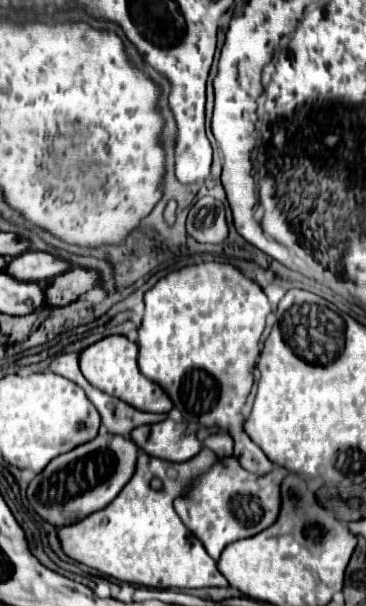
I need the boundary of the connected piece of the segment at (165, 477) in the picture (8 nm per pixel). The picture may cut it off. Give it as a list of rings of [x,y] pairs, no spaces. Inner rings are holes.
[[[206,447],[202,453],[198,453],[196,459],[190,459],[188,463],[172,463],[140,453],[134,477],[108,507],[58,529],[64,553],[108,577],[144,587],[228,587],[226,577],[218,571],[216,561],[206,553],[204,545],[196,537],[188,537],[190,531],[176,515],[172,505],[174,497],[182,495],[192,477],[198,477],[202,471],[214,465],[214,461],[218,461],[218,457]],[[154,477],[162,481],[160,491],[150,487]]]

